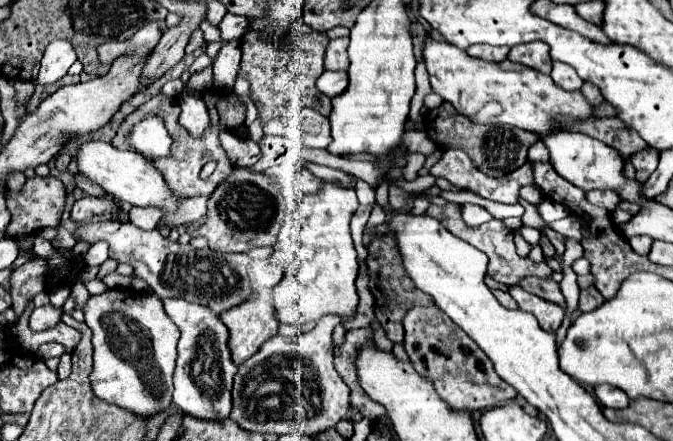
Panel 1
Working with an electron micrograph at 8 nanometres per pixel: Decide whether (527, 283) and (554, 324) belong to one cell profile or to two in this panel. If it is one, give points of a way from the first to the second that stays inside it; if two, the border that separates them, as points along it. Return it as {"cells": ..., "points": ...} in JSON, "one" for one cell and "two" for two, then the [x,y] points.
{"cells":"two","points":[[519,285],[526,292],[565,308]]}

